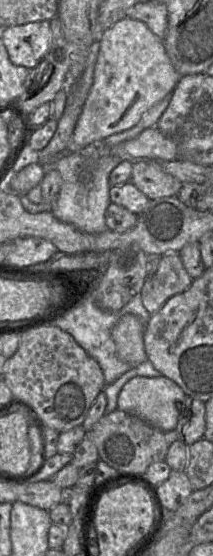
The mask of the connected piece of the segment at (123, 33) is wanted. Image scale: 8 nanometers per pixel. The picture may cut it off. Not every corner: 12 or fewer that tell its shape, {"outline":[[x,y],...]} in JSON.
{"outline":[[125,16],[103,33],[68,151],[132,128],[181,77]]}

